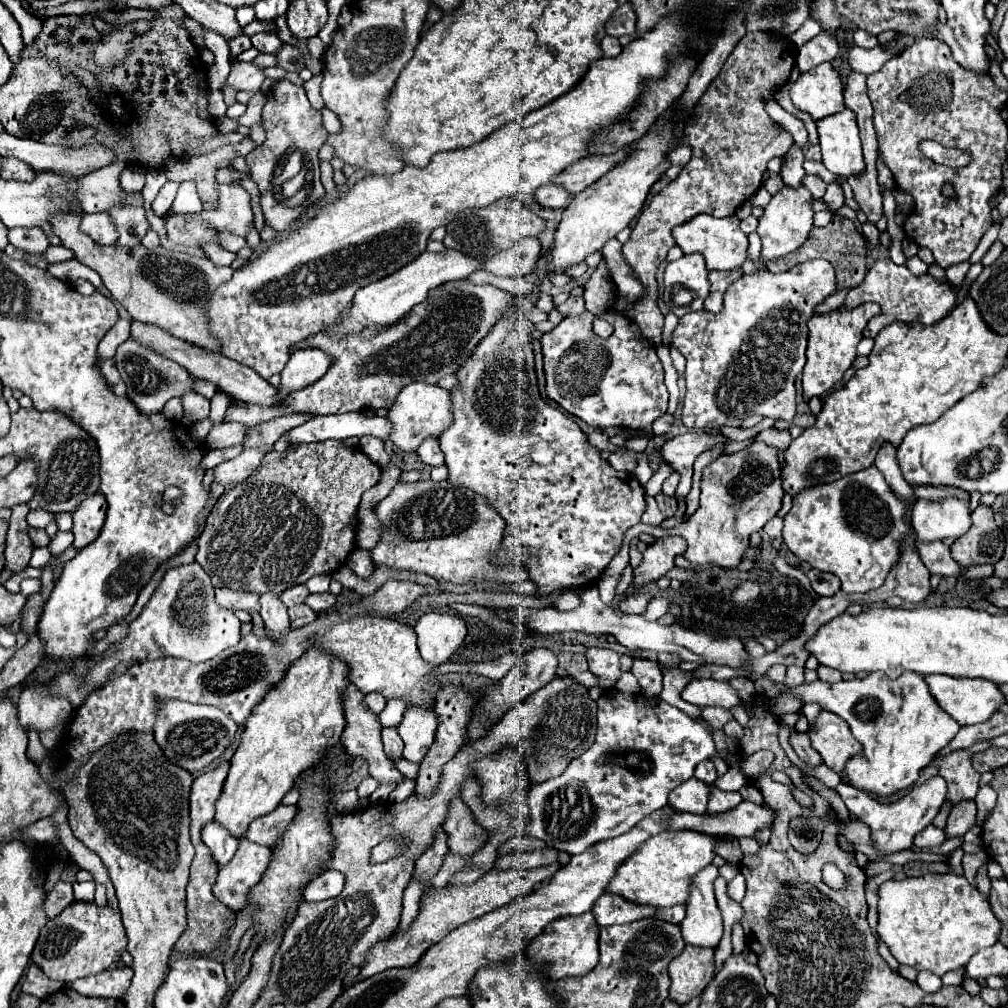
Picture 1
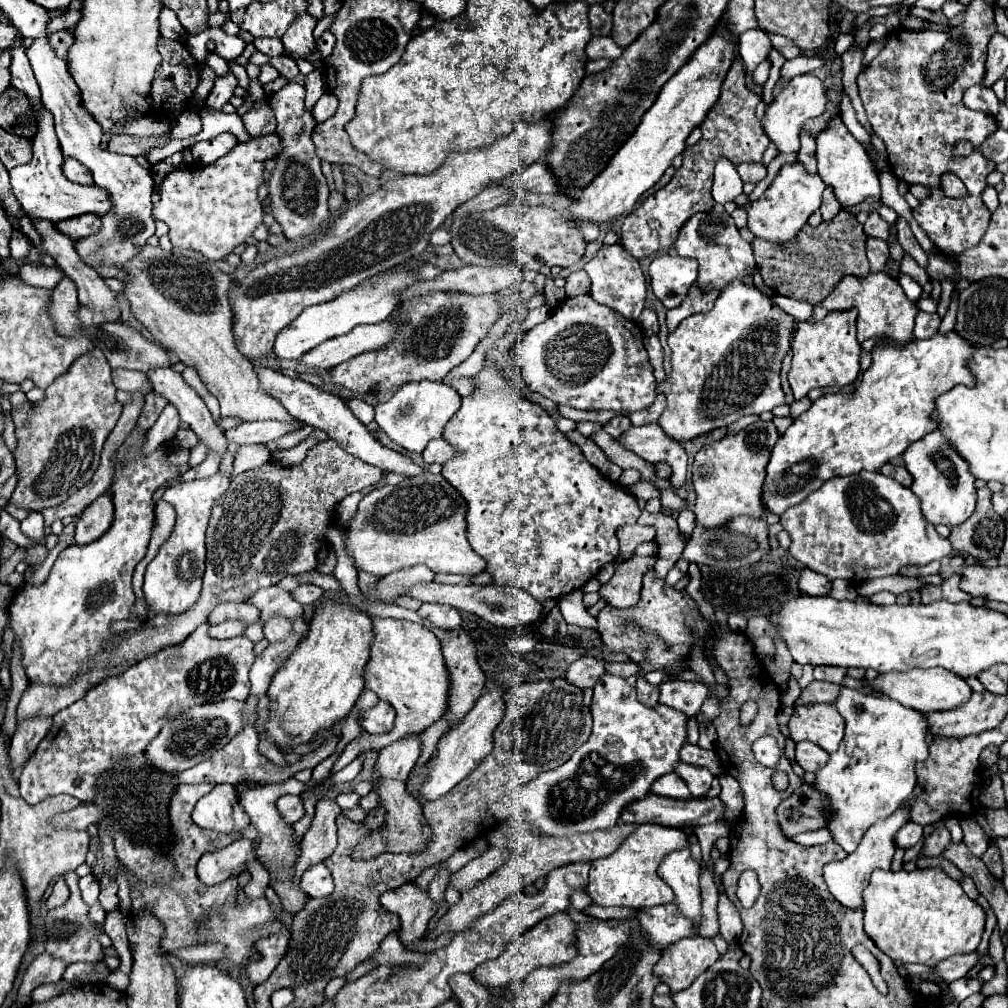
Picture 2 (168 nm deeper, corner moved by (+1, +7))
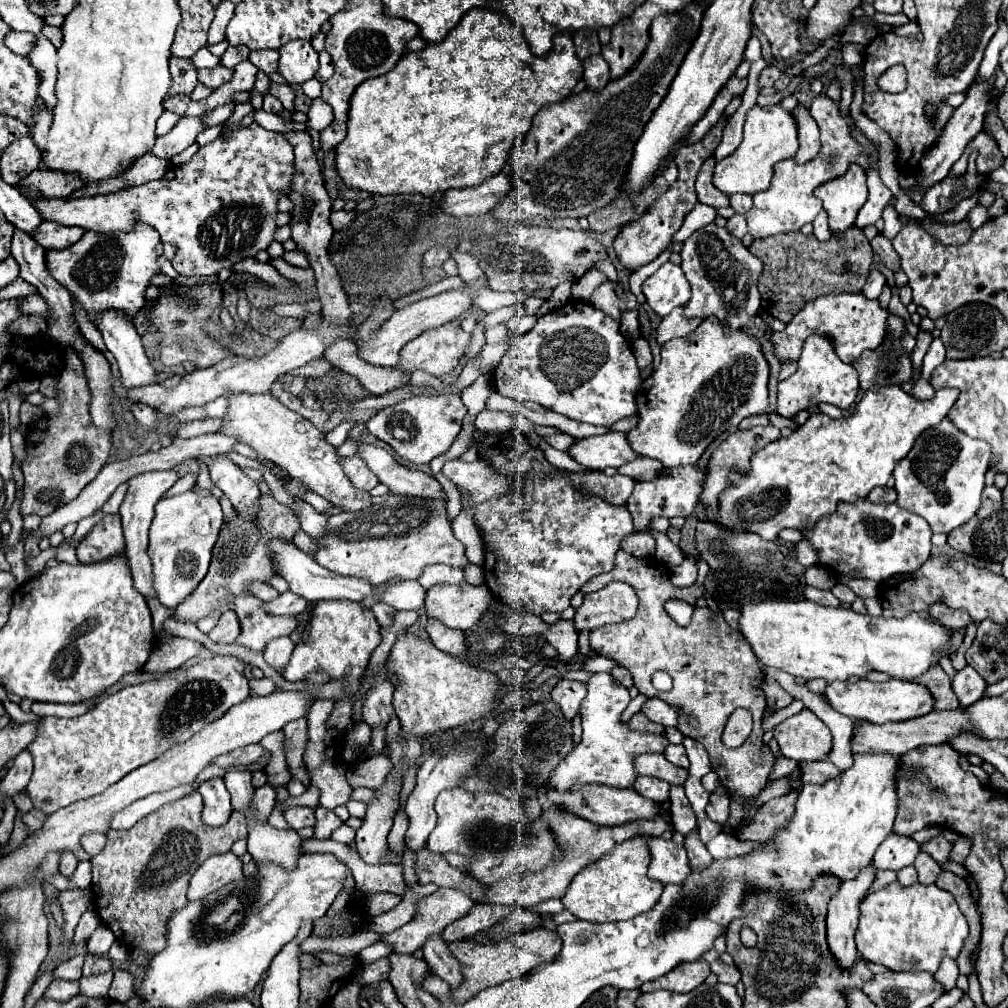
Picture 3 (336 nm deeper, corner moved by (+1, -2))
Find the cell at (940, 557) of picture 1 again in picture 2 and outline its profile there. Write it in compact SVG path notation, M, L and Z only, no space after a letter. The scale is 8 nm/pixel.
M861 471L859 475L825 481L823 487L813 491L813 495L809 495L803 503L789 507L789 511L781 515L779 523L793 539L789 553L811 571L817 571L831 581L845 579L851 583L861 583L875 577L887 577L899 573L905 565L927 565L929 561L941 561L951 553L949 539L939 537L935 527L923 517L917 495L909 487L899 485L895 479L877 471Z

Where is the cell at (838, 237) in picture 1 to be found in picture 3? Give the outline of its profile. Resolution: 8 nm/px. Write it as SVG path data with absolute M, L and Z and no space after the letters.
M851 226L827 242L801 232L761 238L753 240L749 252L763 262L763 272L759 276L761 308L765 314L771 314L783 322L789 322L807 302L815 300L817 296L861 292L873 262L871 244L857 226Z

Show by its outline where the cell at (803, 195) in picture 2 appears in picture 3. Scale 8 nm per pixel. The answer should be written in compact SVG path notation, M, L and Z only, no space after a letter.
M817 96L811 104L811 116L815 118L819 130L821 130L821 144L825 144L815 160L809 164L795 164L795 160L783 160L777 164L771 186L765 192L759 192L753 196L753 208L745 214L749 224L749 234L753 238L767 238L775 234L795 232L801 230L803 224L813 222L817 214L823 209L821 201L813 193L815 188L831 178L843 176L847 166L851 162L861 164L865 170L869 168L869 160L877 166L877 148L873 150L873 156L869 158L863 148L855 142L851 136L851 128L845 118L839 114L839 104L829 100L827 96Z

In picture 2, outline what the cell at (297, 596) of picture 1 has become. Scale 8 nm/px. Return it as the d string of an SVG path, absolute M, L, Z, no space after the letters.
M279 587L261 589L251 599L247 599L247 603L255 605L261 611L261 625L265 623L265 619L271 619L273 615L281 615L289 621L295 621L303 615L303 605L297 603L289 595L289 591L283 591Z

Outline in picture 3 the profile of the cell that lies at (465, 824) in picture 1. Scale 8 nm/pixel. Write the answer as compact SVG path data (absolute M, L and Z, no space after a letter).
M441 932L429 936L429 940L425 942L423 946L423 958L425 962L429 964L429 968L441 976L453 990L459 988L459 984L463 982L463 976L461 976L461 964L459 960L455 960L447 948L447 942L443 940Z

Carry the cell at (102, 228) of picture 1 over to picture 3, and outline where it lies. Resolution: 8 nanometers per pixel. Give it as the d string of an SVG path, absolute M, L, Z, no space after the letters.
M43 222L41 228L37 228L37 242L45 250L63 250L73 246L81 236L85 234L85 228L77 226L61 226L55 222Z

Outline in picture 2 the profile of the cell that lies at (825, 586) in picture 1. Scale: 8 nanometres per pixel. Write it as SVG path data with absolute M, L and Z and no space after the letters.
M803 569L799 579L799 589L807 595L829 595L831 581L825 579L825 575L819 575L811 569Z

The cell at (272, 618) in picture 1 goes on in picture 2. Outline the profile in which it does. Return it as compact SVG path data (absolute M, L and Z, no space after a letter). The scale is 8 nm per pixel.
M273 617L265 623L263 633L265 633L265 639L269 643L277 643L277 641L285 639L285 635L291 633L291 621L285 617Z

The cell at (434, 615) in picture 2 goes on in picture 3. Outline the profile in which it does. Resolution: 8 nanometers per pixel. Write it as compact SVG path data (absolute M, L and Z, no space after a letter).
M441 584L427 590L427 616L455 630L469 630L485 608L493 602L493 594L485 586Z

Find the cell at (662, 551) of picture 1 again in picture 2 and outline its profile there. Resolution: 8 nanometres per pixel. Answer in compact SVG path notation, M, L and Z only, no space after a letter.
M635 555L635 559L629 559L625 563L621 563L615 569L609 583L599 587L601 599L605 599L607 605L617 607L617 609L627 609L627 607L637 605L639 593L641 593L643 573L649 567L653 567L655 561L657 561L657 557L639 557L639 555Z

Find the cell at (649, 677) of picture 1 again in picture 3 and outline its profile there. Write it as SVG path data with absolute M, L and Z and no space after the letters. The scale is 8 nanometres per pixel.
M643 712L633 714L631 720L629 720L629 726L631 726L631 728L637 728L637 730L641 730L641 732L663 732L663 730L665 730L661 724L651 722Z

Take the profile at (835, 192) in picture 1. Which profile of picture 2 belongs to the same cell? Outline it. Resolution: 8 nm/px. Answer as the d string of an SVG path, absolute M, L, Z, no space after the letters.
M829 189L823 191L823 203L821 203L821 209L819 209L819 211L821 211L821 215L823 215L823 221L833 219L833 217L841 211L841 205L837 203L833 191L829 191Z

